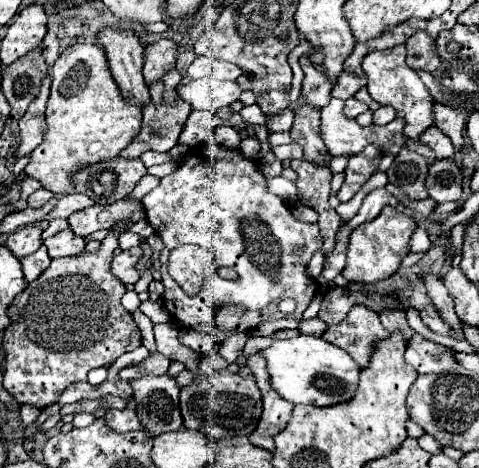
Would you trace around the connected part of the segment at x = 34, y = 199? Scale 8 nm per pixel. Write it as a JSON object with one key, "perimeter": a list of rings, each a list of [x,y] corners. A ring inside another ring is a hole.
{"perimeter":[[[40,187],[38,191],[34,191],[30,197],[28,197],[28,207],[32,207],[32,209],[36,209],[36,207],[42,207],[48,199],[52,197],[52,193],[48,191],[48,189],[44,189],[44,187]]]}

